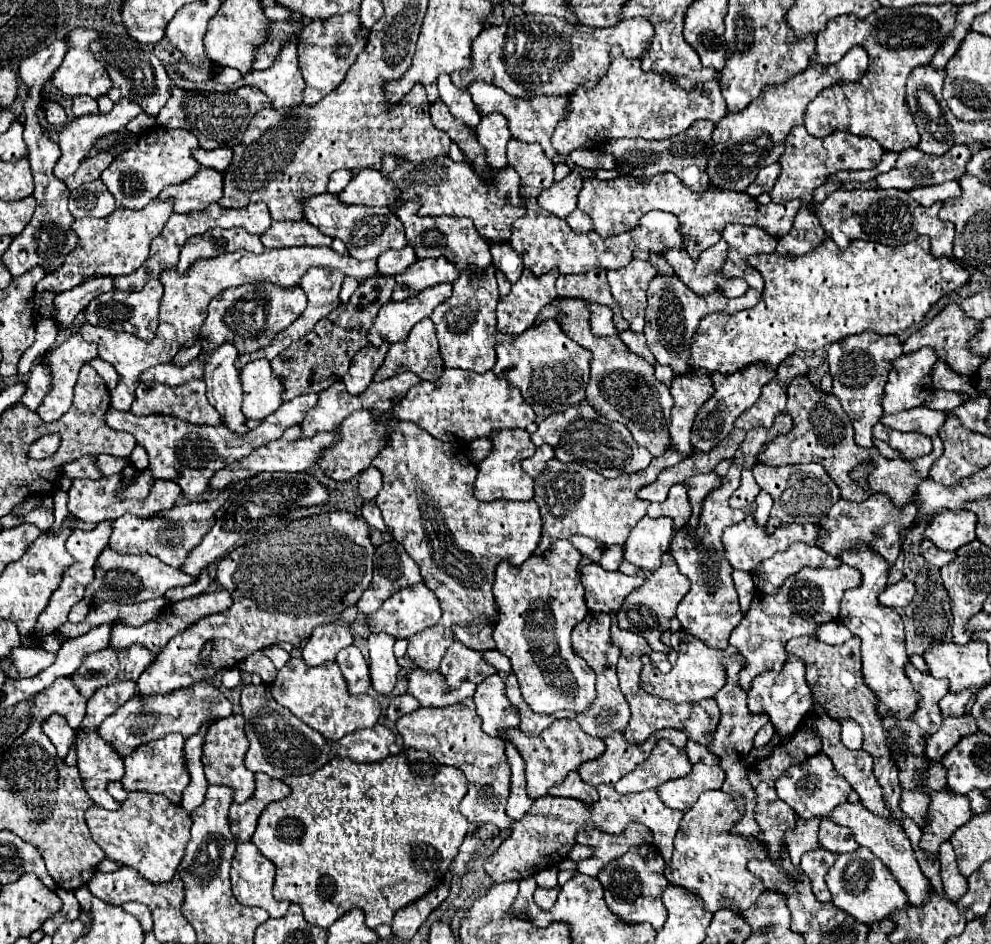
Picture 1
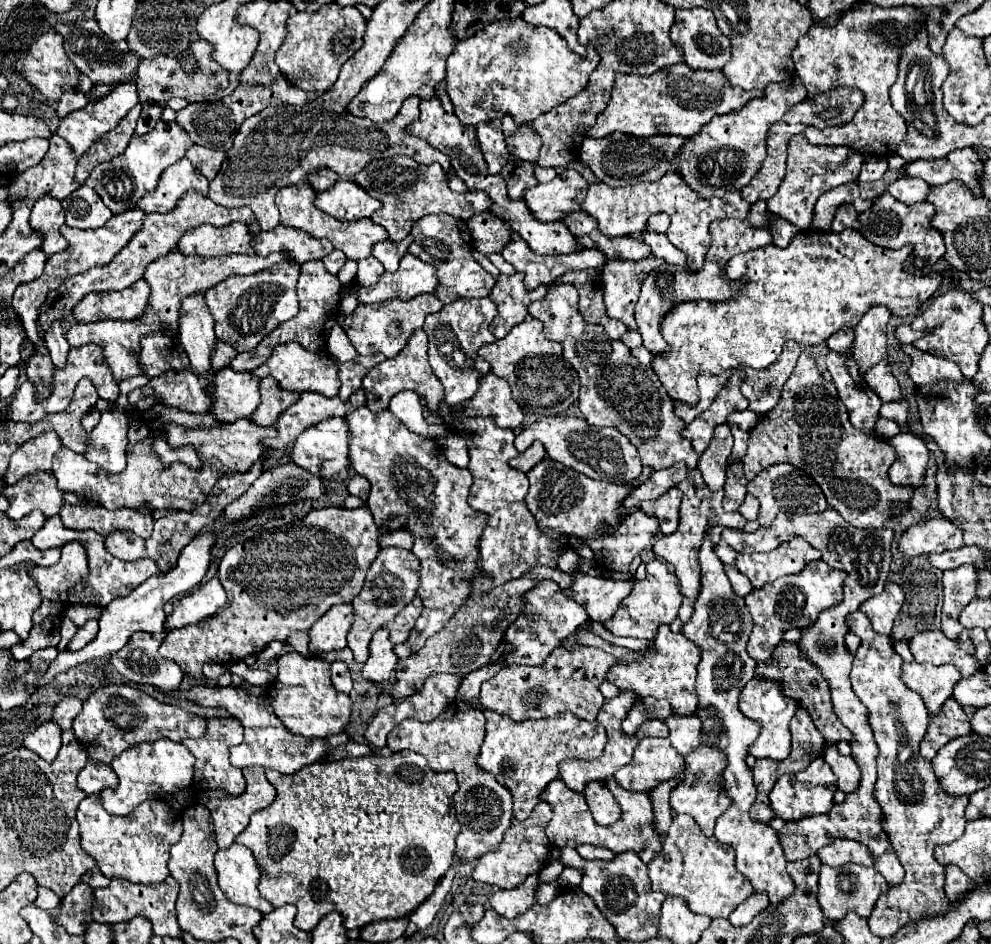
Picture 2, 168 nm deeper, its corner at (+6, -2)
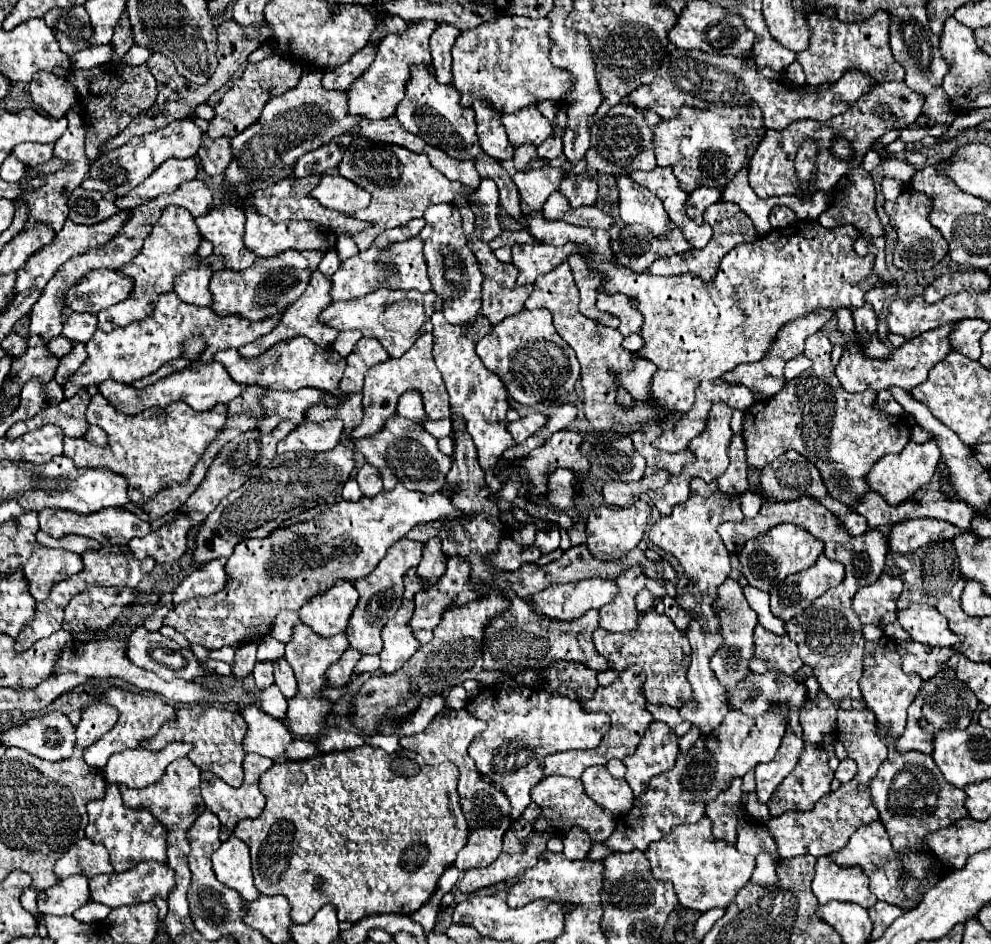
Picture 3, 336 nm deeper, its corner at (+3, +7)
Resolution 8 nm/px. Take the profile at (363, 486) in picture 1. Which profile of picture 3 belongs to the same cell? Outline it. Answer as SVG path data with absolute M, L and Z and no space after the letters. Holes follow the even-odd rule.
M365 464L365 466L357 472L355 480L359 482L361 492L363 492L365 496L375 496L375 494L379 494L379 492L383 490L381 476L379 476L379 472L377 472L377 468L375 468L375 466Z

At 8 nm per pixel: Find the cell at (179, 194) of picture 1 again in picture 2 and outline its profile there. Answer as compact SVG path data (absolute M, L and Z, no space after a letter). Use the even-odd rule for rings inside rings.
M184 157L164 171L156 191L152 195L144 195L136 207L144 213L168 213L176 209L178 201L188 191L200 191L202 195L208 195L208 179Z

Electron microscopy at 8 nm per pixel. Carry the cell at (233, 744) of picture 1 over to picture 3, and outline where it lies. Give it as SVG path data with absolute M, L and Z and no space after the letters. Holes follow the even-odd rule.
M183 706L175 710L175 718L167 720L153 738L141 742L141 748L159 752L171 742L193 744L193 750L187 756L199 766L199 770L213 772L227 784L239 786L243 782L241 762L245 758L245 750L243 750L245 730L247 730L247 724L239 712L221 710L215 706Z

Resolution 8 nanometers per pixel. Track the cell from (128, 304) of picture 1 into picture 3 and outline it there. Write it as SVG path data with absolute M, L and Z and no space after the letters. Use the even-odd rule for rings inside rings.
M91 270L91 274L83 276L83 280L67 290L63 302L73 312L97 314L117 302L127 300L131 290L131 278L111 270Z

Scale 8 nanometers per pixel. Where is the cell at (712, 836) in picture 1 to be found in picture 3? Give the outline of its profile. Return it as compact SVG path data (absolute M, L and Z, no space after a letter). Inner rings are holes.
M703 818L697 824L675 826L659 842L651 842L645 850L651 864L651 874L661 882L673 882L679 902L689 910L707 912L711 908L727 908L739 888L751 878L755 868L755 856L737 852L735 846L727 846L715 840L711 834L711 820Z

